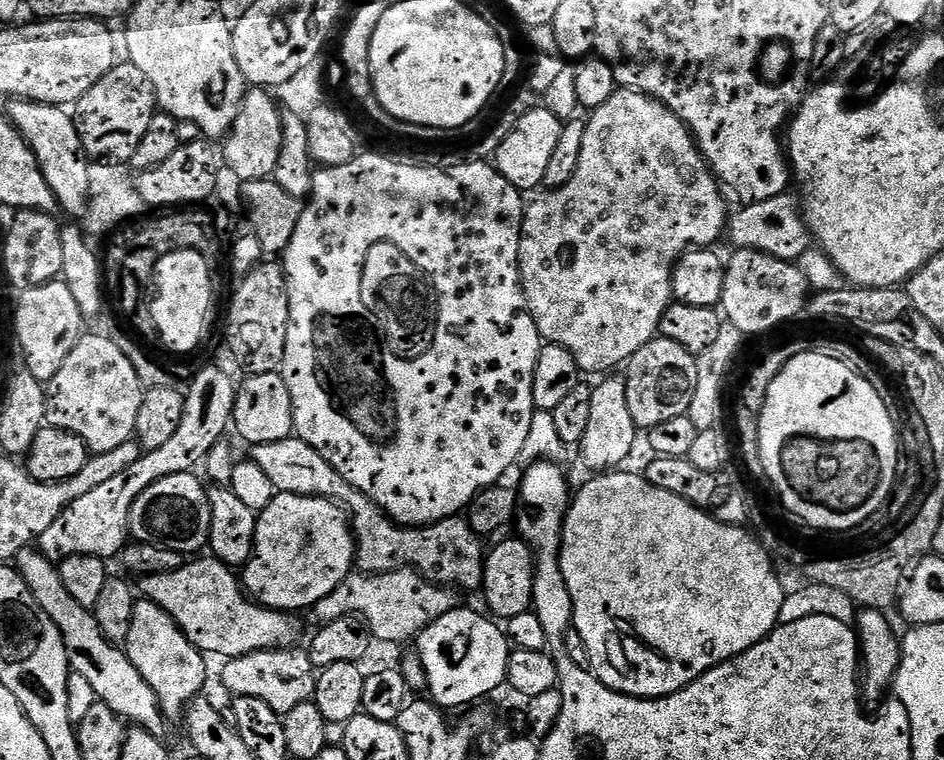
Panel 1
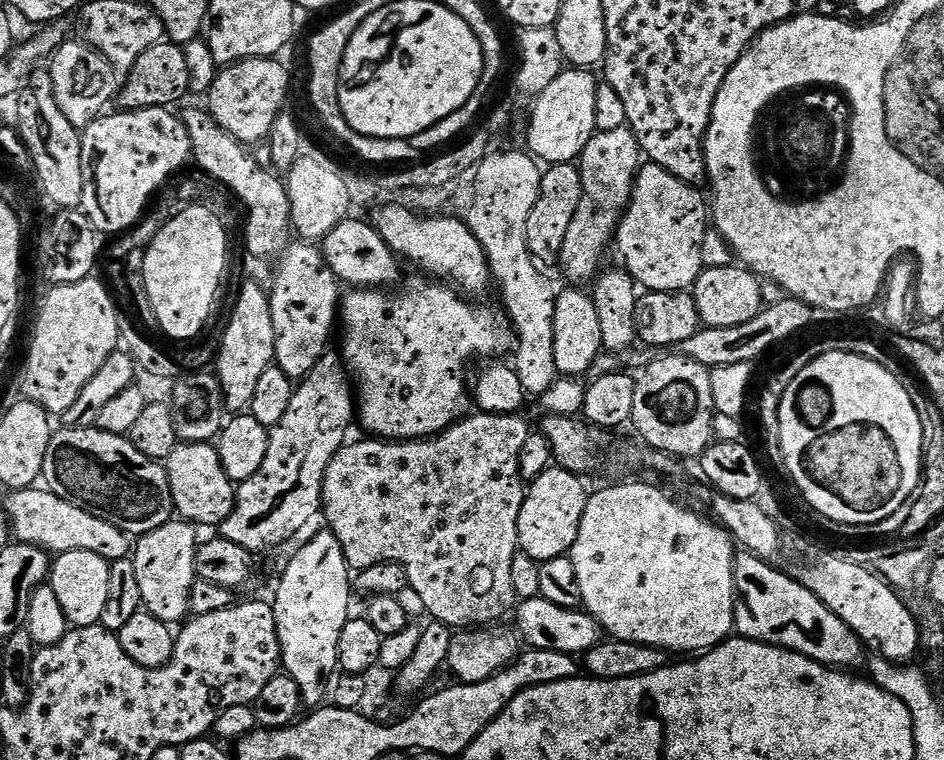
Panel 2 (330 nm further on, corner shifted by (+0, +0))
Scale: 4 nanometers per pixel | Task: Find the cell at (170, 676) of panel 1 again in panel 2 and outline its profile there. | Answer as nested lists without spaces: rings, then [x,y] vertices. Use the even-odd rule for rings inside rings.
[[[174,518],[166,522],[166,526],[158,526],[158,530],[150,530],[139,537],[130,556],[134,562],[134,570],[138,573],[143,611],[154,614],[154,618],[169,626],[187,621],[192,612],[192,588],[198,582],[196,532],[197,529],[187,520]]]

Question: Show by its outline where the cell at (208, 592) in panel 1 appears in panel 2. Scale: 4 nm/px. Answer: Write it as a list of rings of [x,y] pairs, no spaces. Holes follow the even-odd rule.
[[[43,487],[17,488],[7,495],[2,512],[8,518],[11,535],[19,543],[33,544],[49,554],[90,550],[109,562],[129,559],[133,551],[134,540],[128,533],[118,530],[118,526],[110,526],[110,522],[102,522],[102,518],[94,518],[94,514],[58,498]]]

